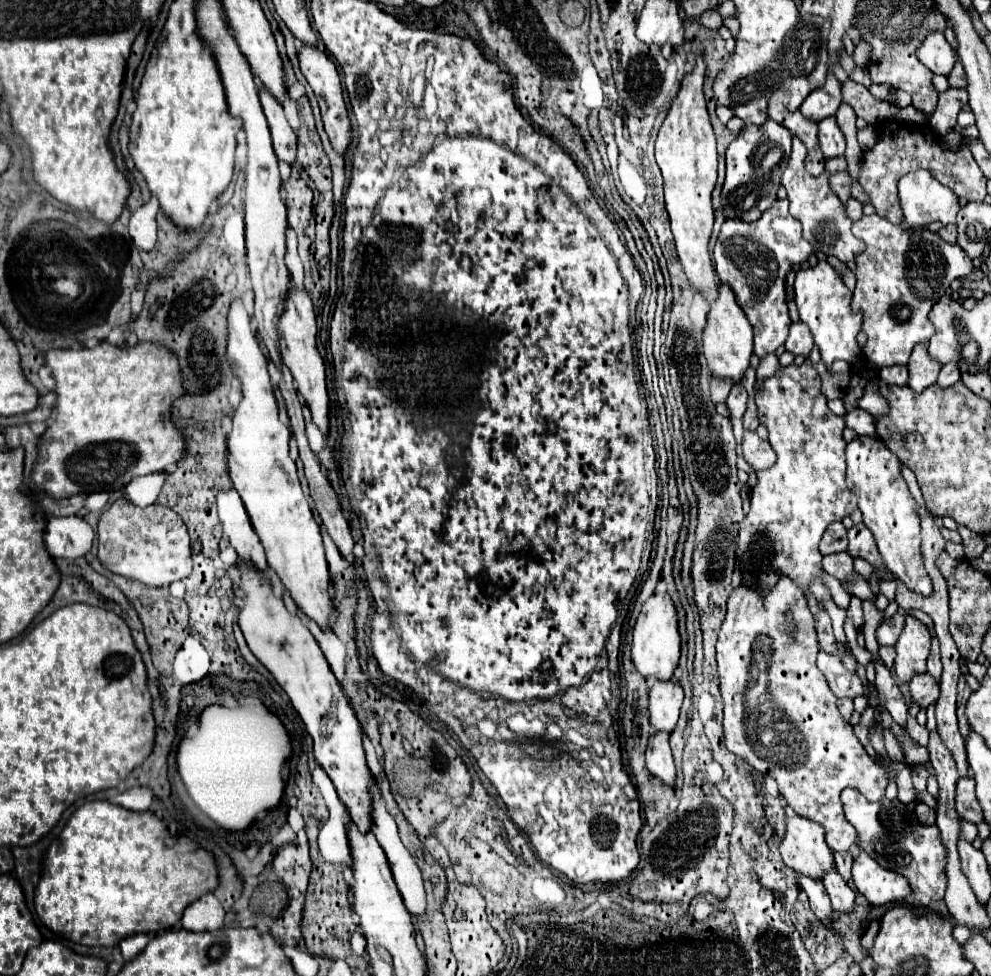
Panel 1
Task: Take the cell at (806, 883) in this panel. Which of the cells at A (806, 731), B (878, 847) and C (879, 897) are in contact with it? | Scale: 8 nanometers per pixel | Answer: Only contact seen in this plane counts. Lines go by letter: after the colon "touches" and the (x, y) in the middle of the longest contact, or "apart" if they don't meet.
A: apart
B: apart
C: apart

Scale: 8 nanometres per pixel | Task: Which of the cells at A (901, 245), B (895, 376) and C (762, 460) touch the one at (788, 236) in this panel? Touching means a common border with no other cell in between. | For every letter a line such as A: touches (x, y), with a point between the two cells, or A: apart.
A: apart
B: apart
C: apart

